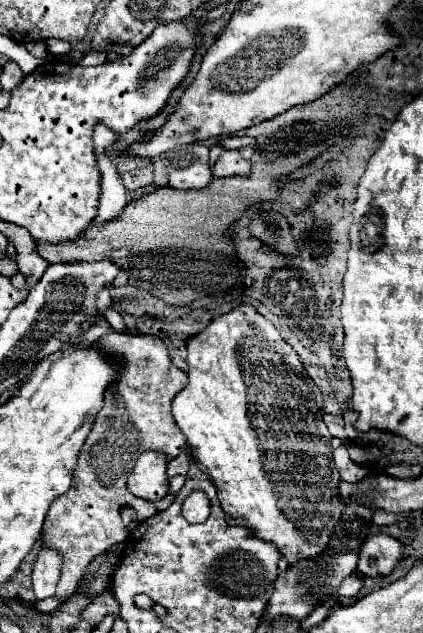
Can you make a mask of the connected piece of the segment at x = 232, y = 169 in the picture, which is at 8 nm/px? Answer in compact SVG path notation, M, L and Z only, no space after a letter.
M224 151L214 165L214 177L246 177L250 175L250 161L242 159L238 151Z

